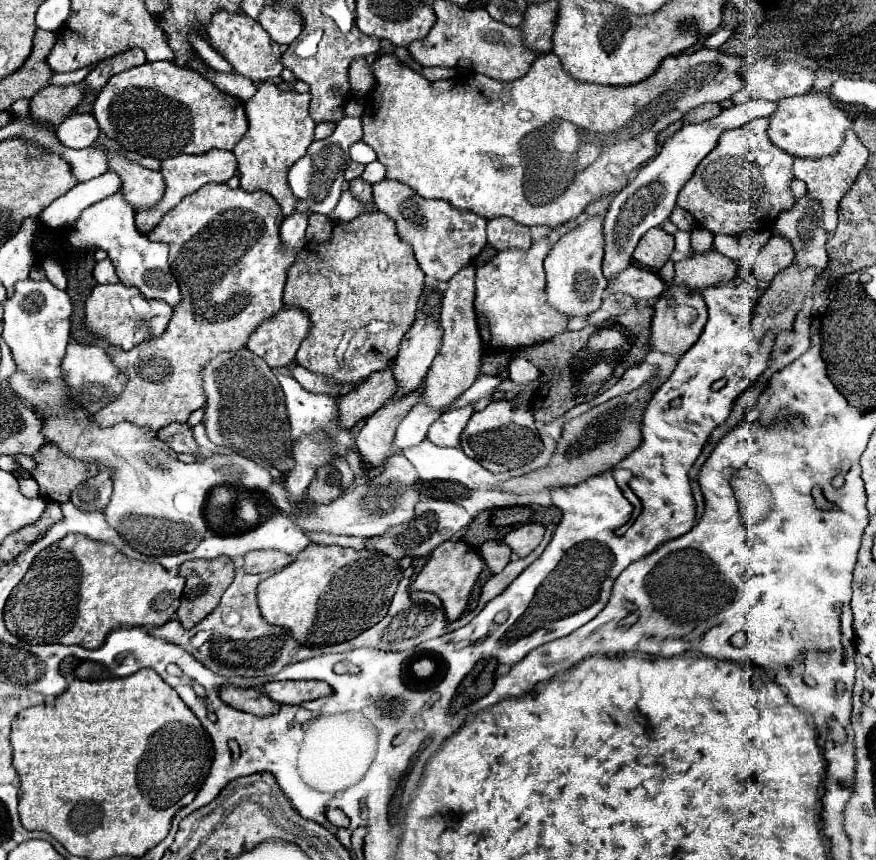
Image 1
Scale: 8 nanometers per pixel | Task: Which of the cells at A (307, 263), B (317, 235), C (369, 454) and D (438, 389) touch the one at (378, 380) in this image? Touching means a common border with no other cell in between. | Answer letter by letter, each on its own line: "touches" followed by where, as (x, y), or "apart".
A: touches (372, 373)
B: apart
C: touches (379, 407)
D: apart

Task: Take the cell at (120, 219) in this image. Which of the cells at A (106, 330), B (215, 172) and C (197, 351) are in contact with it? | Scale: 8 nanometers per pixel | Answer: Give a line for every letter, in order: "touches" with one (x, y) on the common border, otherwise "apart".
A: touches (146, 297)
B: touches (136, 226)
C: touches (169, 266)

